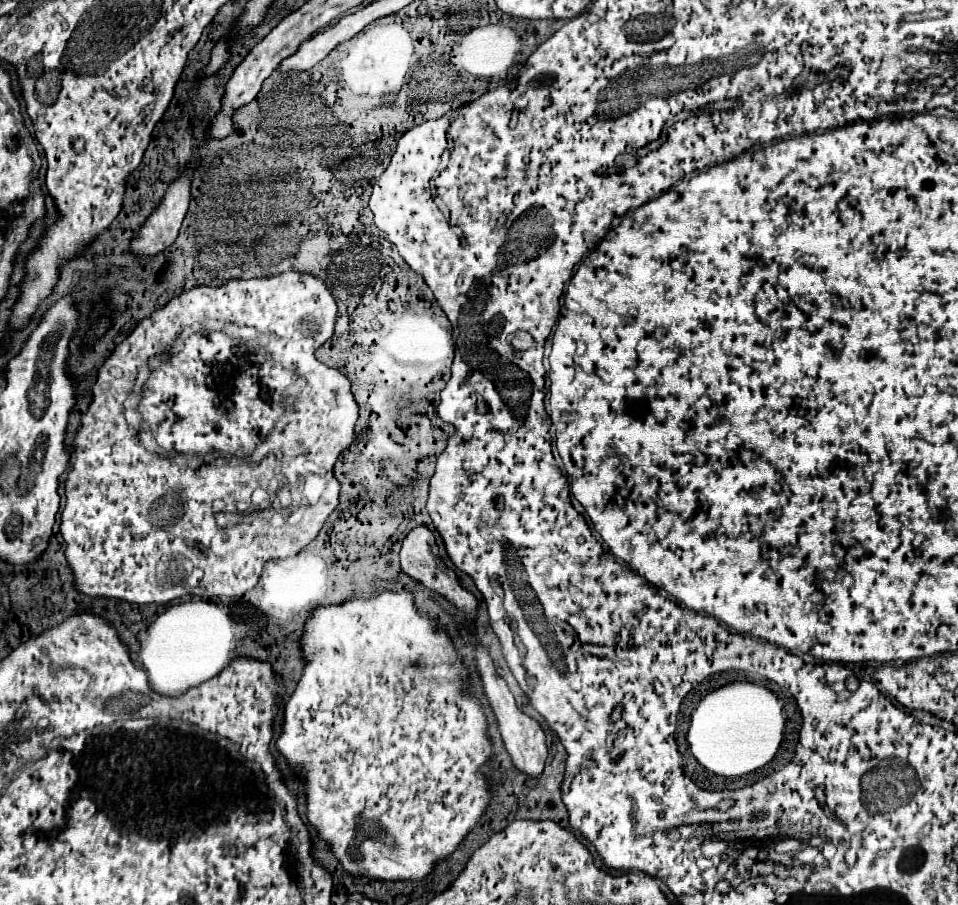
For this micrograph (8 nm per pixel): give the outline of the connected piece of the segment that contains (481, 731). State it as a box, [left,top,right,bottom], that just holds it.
[277,593,491,881]

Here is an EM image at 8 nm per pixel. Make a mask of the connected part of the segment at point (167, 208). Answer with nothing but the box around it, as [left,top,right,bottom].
[131,169,191,253]

